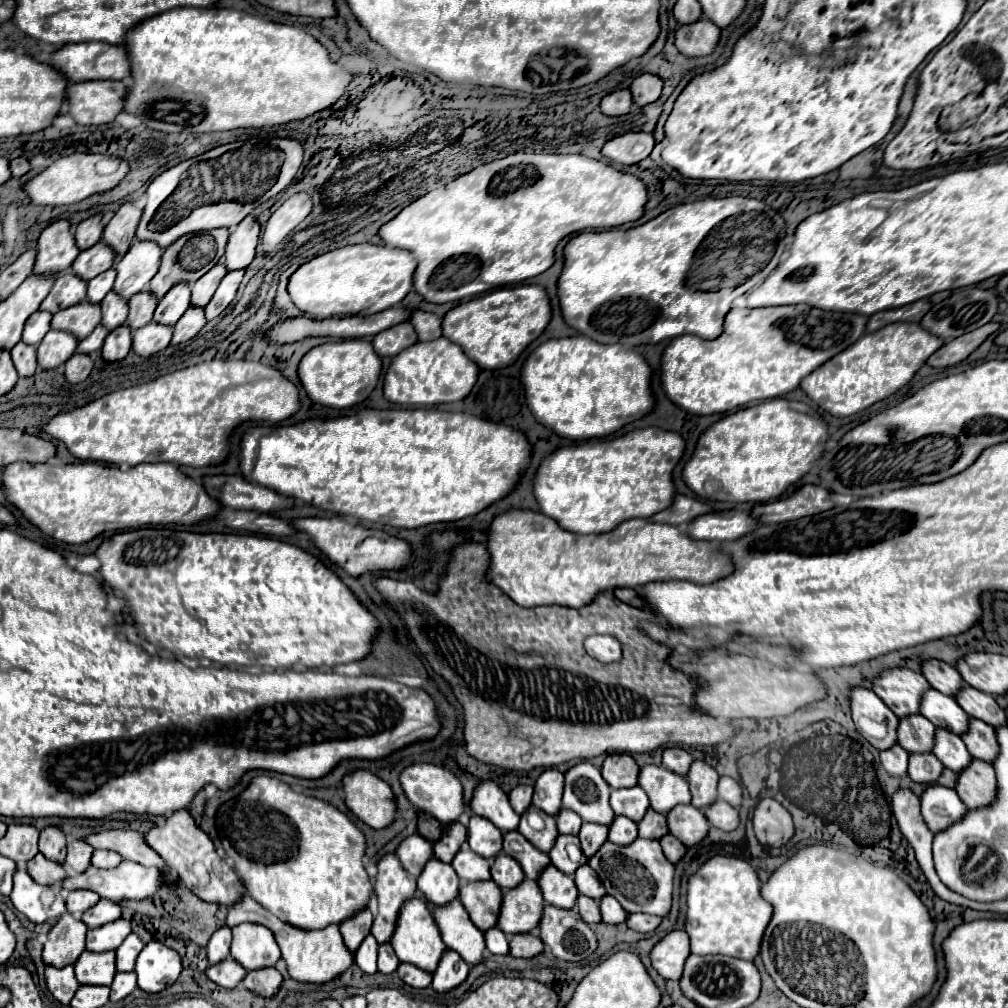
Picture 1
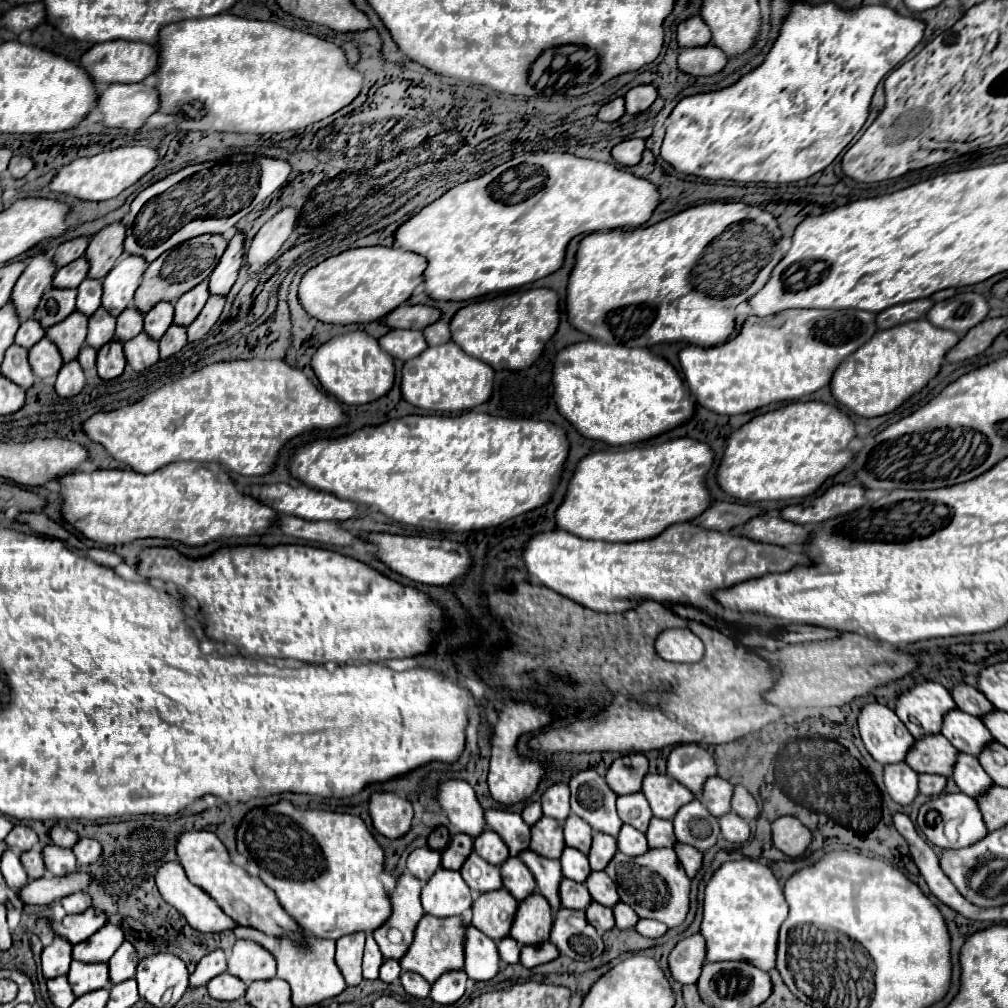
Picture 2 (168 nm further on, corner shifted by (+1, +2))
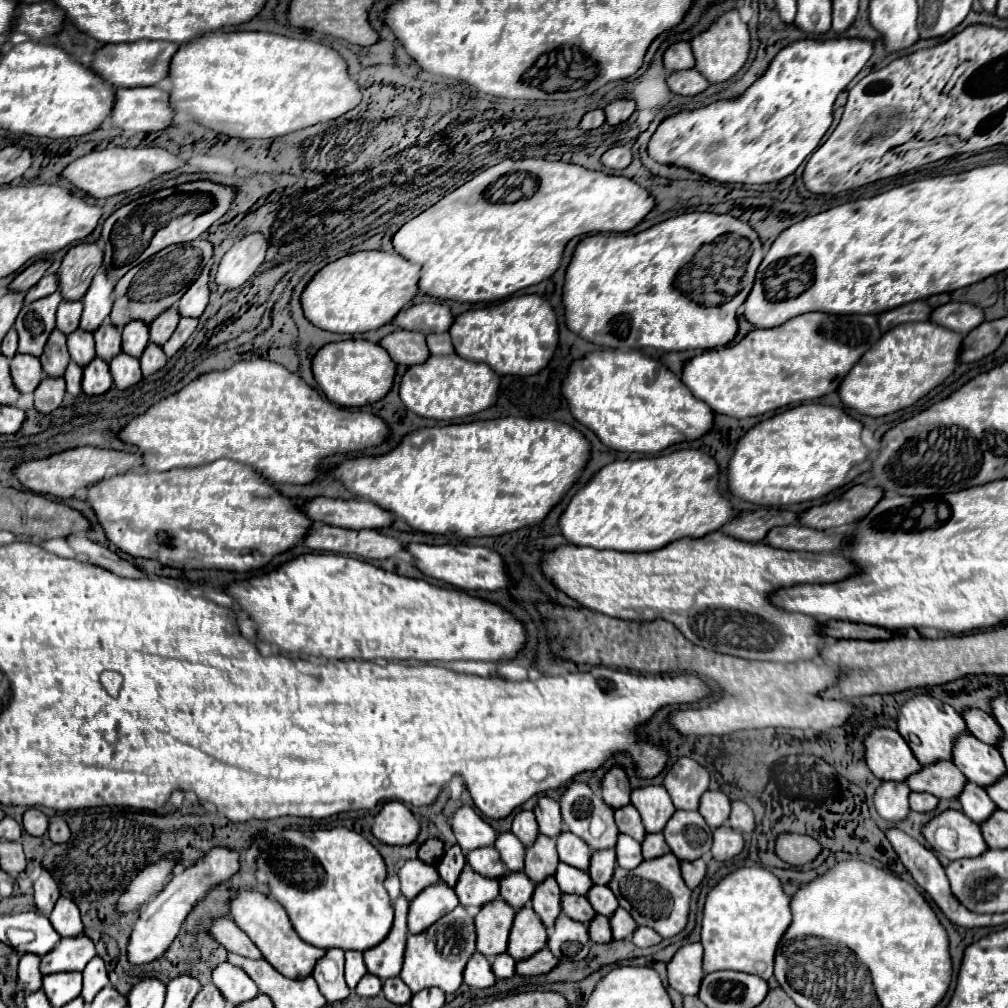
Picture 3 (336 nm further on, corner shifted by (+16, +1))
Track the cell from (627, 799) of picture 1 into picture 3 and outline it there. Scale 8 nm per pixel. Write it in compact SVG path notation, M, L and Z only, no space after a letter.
M628 805L628 807L620 809L620 811L614 811L614 817L616 817L616 825L618 825L620 833L630 835L630 837L636 839L638 843L644 841L646 829L644 829L644 825L642 825L640 813L638 813L632 805Z

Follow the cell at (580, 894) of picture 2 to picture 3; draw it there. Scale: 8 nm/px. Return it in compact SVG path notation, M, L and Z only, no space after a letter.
M562 895L562 911L574 921L580 921L584 925L588 925L596 915L590 901L580 895Z

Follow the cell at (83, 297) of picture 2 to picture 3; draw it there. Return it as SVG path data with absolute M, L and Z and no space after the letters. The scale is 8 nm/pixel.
M62 301L58 307L58 313L56 313L56 329L62 331L64 335L74 333L78 329L80 315L82 315L82 303L80 301L76 301L76 303Z

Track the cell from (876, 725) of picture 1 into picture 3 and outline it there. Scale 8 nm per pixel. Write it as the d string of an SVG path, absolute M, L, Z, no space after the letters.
M874 729L866 739L866 763L880 781L906 781L922 765L894 729Z

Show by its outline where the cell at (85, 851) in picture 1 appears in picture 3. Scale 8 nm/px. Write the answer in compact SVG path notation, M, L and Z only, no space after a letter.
M30 807L26 813L24 813L24 829L30 833L30 835L44 835L48 831L48 817L36 809L36 807Z

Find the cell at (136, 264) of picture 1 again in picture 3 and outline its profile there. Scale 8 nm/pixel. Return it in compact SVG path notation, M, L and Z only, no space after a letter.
M98 271L94 275L94 281L82 299L84 305L82 319L80 319L82 331L94 333L108 319L112 309L112 287L114 283L104 275L104 271Z

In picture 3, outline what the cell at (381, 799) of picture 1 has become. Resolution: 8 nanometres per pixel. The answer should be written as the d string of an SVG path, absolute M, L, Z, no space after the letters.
M392 801L374 817L372 833L386 845L410 845L420 833L420 823L406 805Z

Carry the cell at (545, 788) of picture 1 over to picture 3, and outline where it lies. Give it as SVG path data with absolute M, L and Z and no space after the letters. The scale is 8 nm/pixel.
M540 797L538 805L534 809L536 821L540 825L540 833L546 837L556 839L562 833L562 817L560 817L560 805L550 797Z

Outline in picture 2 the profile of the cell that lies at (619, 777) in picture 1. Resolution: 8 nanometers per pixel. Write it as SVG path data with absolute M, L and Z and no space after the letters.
M643 754L619 756L607 770L607 784L619 796L639 792L643 776L647 774L647 758Z

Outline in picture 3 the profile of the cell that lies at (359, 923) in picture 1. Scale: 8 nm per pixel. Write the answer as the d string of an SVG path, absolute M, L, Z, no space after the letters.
M328 949L326 955L316 963L312 977L328 1003L344 1001L350 995L350 989L344 983L344 951L340 949Z

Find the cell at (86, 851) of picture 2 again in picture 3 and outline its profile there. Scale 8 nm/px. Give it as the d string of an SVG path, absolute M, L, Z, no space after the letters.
M56 817L56 819L50 821L48 835L50 835L50 839L52 839L54 843L64 843L64 839L68 839L68 835L70 835L70 829L68 829L68 825L66 825L64 819Z

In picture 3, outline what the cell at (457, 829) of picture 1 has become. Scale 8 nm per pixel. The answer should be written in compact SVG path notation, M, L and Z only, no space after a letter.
M454 845L444 853L444 857L442 857L442 861L438 863L436 869L440 871L442 881L448 883L450 887L454 887L458 877L460 877L460 873L462 873L462 869L464 869L464 865L466 865L466 857L462 855L460 847Z

